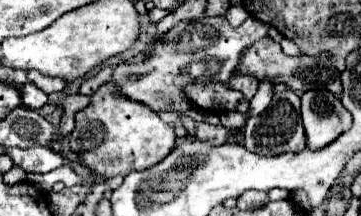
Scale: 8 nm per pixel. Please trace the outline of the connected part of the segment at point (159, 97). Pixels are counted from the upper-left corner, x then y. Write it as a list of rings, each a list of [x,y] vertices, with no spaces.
[[[215,16],[215,18],[199,18],[199,20],[181,20],[175,28],[171,28],[161,42],[157,42],[149,54],[149,60],[141,64],[119,64],[113,72],[113,82],[119,86],[119,92],[125,94],[131,100],[139,100],[147,104],[151,110],[161,112],[169,108],[169,102],[173,104],[175,110],[187,112],[191,118],[198,122],[207,122],[213,125],[220,125],[220,118],[217,114],[210,114],[197,108],[195,104],[189,102],[183,94],[183,86],[189,82],[195,82],[197,78],[191,76],[191,64],[193,62],[215,62],[215,66],[203,66],[203,72],[211,70],[213,72],[231,72],[237,68],[241,62],[243,50],[257,42],[257,38],[263,36],[263,30],[259,32],[257,20],[249,16],[239,28],[229,26],[225,16]]]

